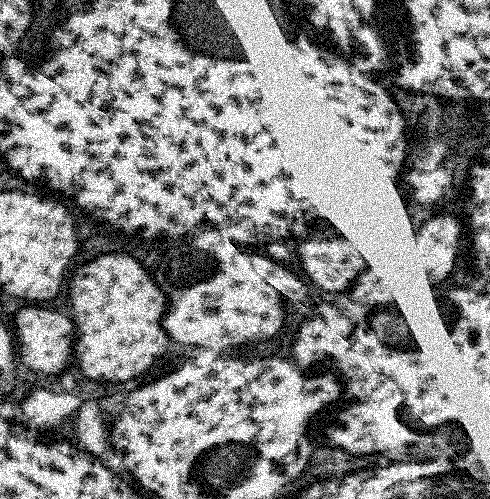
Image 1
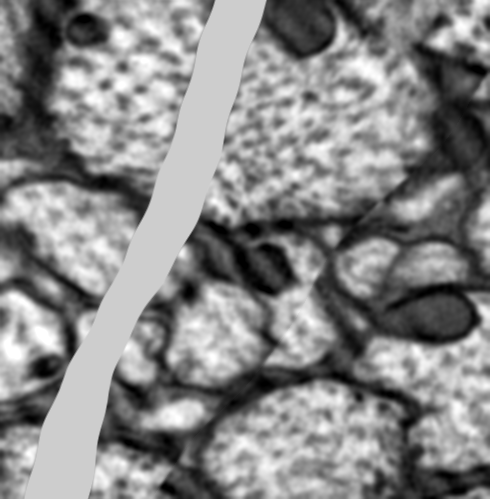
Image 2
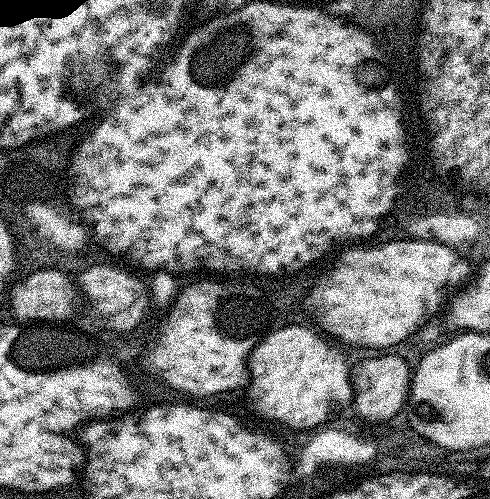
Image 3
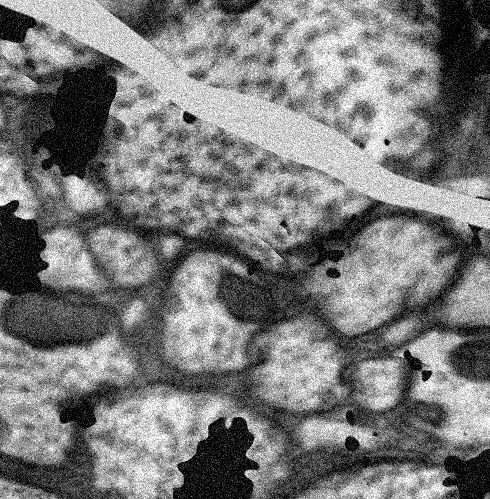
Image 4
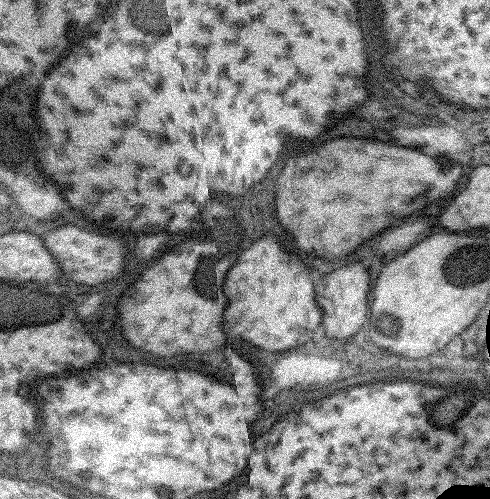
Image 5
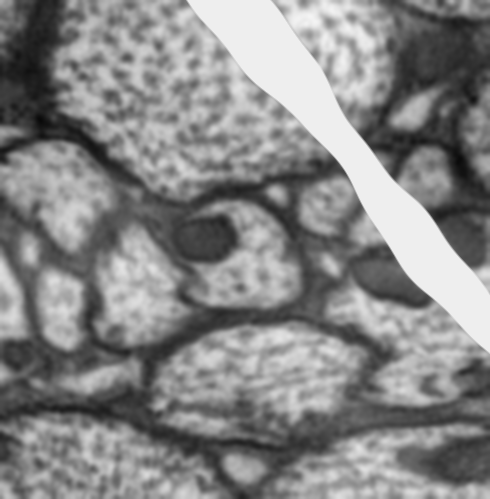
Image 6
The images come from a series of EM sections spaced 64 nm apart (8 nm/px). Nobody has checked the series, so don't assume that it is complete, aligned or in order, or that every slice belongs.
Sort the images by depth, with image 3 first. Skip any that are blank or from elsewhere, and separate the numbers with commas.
3, 2, 5, 4, 6, 1

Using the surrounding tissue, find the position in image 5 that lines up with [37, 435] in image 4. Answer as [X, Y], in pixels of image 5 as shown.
[1, 424]

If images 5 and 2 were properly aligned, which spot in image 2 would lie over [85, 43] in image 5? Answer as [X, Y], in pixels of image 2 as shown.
[372, 43]

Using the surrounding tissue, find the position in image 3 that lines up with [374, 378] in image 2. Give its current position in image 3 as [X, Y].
[119, 405]

